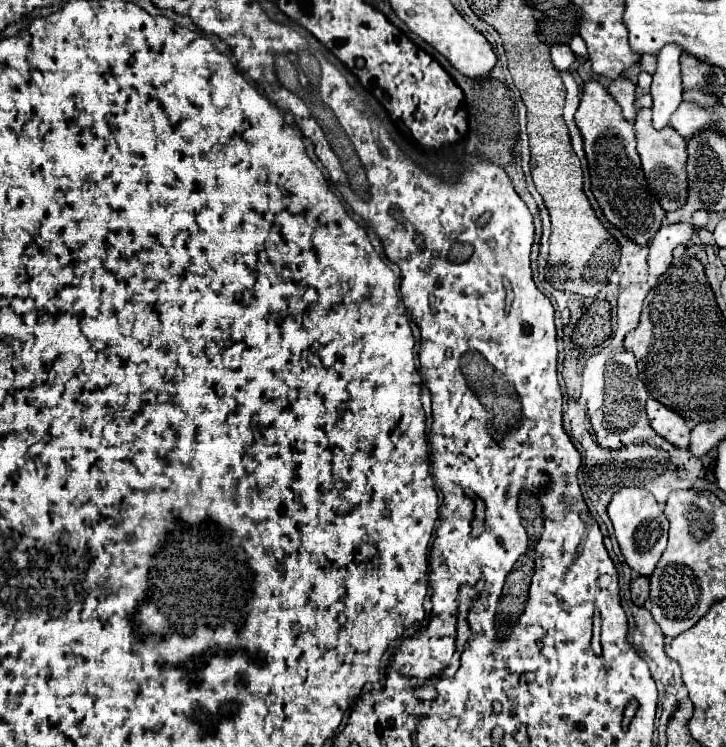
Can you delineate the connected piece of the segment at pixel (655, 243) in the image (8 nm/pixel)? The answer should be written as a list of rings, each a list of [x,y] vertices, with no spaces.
[[[690,223],[664,225],[650,243],[648,255],[648,275],[660,277],[670,267],[670,257],[676,245],[688,245],[696,235],[696,229]]]

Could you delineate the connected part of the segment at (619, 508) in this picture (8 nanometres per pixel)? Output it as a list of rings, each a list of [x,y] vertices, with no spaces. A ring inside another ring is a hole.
[[[620,489],[608,505],[608,515],[614,525],[614,535],[618,539],[620,551],[630,569],[644,577],[650,577],[660,555],[666,549],[668,539],[668,519],[658,501],[650,495],[650,491],[644,489]]]

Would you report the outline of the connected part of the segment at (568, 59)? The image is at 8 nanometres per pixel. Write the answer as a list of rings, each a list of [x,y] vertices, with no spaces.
[[[552,45],[550,53],[552,53],[552,63],[558,71],[568,71],[572,67],[572,63],[576,61],[576,57],[568,45]]]

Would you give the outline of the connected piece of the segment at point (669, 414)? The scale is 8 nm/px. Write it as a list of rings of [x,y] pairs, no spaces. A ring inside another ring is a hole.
[[[652,397],[646,401],[646,413],[652,429],[660,437],[664,437],[674,447],[688,447],[690,427],[684,423],[684,419],[680,419],[674,411],[668,411],[668,407],[662,403],[656,403]]]

